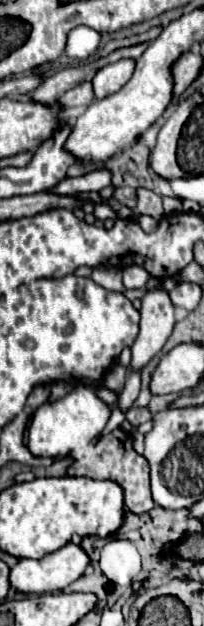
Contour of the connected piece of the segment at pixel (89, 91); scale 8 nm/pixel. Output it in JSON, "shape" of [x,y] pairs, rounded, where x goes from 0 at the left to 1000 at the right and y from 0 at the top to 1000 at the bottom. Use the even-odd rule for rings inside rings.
{"shape":[[[436,131],[417,134],[387,134],[348,144],[328,144],[299,157],[289,157],[289,169],[299,173],[426,173],[446,163],[466,163],[466,150],[456,150],[456,141]]]}

